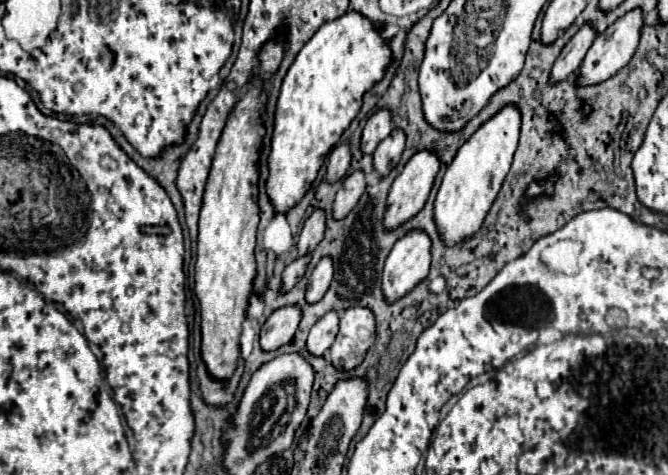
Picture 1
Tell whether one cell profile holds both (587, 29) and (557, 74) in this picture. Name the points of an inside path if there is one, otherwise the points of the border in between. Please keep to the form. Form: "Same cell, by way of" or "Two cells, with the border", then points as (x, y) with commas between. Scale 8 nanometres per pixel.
Same cell, by way of (563, 70)

